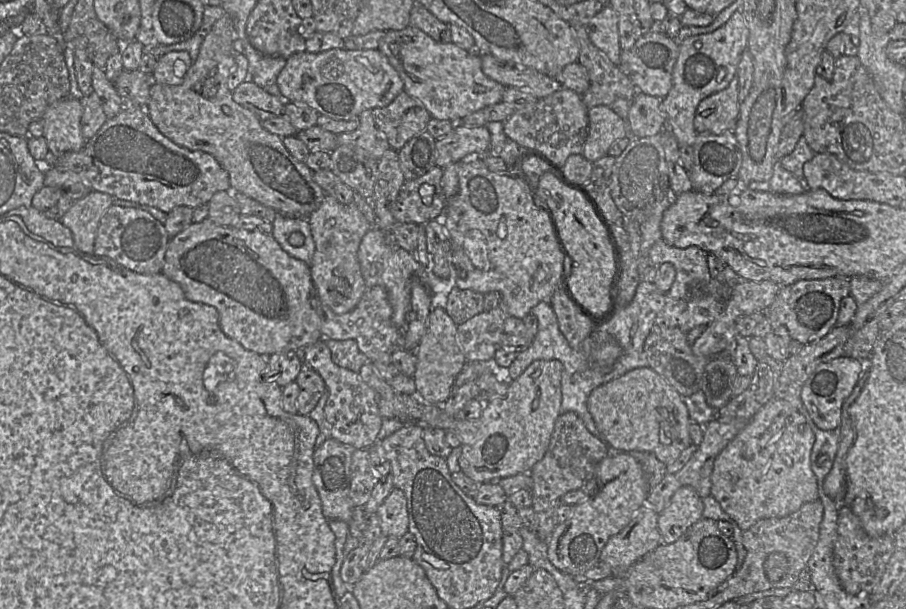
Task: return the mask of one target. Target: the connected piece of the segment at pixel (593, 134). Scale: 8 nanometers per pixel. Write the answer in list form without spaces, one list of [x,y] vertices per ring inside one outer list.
[[[598,105],[588,109],[588,134],[582,155],[594,162],[606,155],[611,145],[627,136],[625,122],[609,106]]]

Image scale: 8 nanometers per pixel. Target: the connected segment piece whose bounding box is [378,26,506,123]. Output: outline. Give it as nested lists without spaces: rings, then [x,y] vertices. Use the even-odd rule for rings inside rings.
[[[411,26],[402,30],[386,31],[378,49],[399,73],[404,82],[404,91],[409,96],[421,101],[432,118],[460,123],[464,117],[502,102],[506,87],[484,74],[481,54],[475,50],[465,50],[453,42],[439,43],[422,30]]]

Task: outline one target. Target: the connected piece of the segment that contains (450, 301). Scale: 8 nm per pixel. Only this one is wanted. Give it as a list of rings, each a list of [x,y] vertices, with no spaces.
[[[453,285],[445,296],[441,296],[438,305],[442,305],[454,323],[460,325],[484,311],[484,294]]]

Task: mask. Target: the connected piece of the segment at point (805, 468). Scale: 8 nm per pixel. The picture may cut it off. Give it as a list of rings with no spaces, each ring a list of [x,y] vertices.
[[[772,398],[715,459],[711,475],[711,495],[743,531],[749,529],[760,519],[791,515],[805,503],[819,499],[818,481],[811,469],[810,460],[814,443],[815,435],[806,417],[786,400]]]

